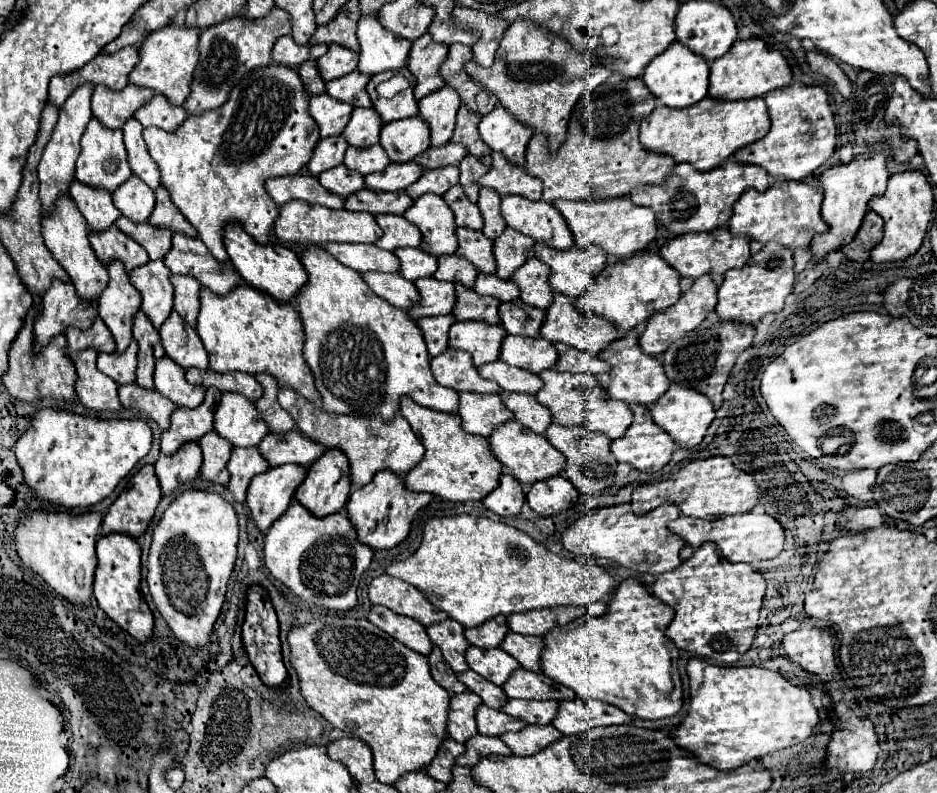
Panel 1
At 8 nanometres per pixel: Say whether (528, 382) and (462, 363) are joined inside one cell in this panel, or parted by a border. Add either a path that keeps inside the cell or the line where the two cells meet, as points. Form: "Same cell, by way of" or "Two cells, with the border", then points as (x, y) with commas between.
Two cells, with the border (478, 368), (478, 373), (484, 379), (496, 381), (496, 383), (500, 386), (501, 390)

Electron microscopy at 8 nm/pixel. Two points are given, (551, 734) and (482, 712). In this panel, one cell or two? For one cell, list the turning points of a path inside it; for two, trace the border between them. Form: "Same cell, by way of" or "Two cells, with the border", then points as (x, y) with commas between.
Two cells, with the border (499, 737), (500, 735), (502, 735), (502, 733), (521, 731), (522, 729), (524, 729), (524, 727), (526, 727), (527, 724)

